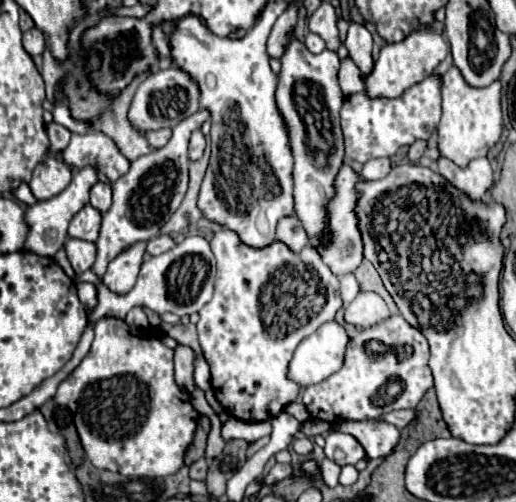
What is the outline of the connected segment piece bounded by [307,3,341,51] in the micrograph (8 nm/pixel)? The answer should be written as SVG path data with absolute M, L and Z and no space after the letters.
M321 3L319 9L309 17L309 31L317 33L329 49L335 49L341 45L339 33L337 33L337 15L335 7L331 3Z

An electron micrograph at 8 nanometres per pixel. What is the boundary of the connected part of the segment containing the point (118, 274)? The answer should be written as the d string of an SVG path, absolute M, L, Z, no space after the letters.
M145 241L135 243L131 247L127 247L125 251L121 251L121 255L117 255L109 263L107 273L103 275L105 285L113 293L129 293L137 281L139 267L143 263L143 255L145 255Z

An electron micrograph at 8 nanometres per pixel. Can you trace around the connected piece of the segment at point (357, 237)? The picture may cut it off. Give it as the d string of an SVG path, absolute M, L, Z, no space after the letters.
M345 161L341 165L341 171L337 173L337 179L333 181L335 195L325 205L325 209L329 211L329 231L325 231L325 235L329 235L329 247L325 247L325 251L319 251L319 255L337 277L355 273L363 261L363 243L361 233L357 231L357 215L353 211L353 207L357 205L357 179L361 179L361 175L355 173L351 165Z

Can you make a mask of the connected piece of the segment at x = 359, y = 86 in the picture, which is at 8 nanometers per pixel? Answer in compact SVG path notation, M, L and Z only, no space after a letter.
M351 57L341 61L341 67L339 67L339 87L341 87L343 95L353 95L353 93L365 91L365 77L359 71L359 67L351 61Z

